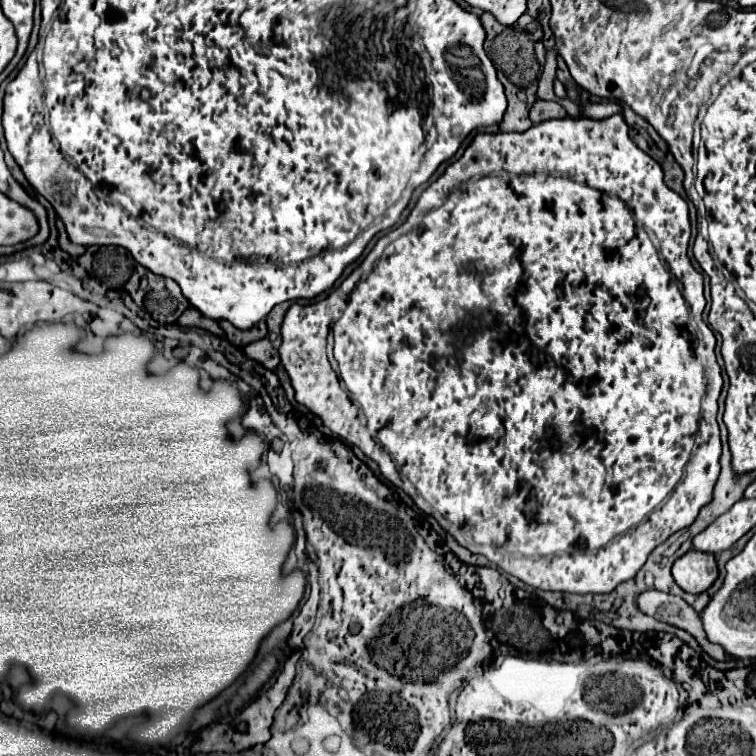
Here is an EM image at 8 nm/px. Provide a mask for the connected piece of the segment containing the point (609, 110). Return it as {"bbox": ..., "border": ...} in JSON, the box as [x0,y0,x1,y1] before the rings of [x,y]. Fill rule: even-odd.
{"bbox":[582,103,620,119],"border":[[[588,103],[588,105],[584,105],[582,117],[604,119],[604,117],[614,115],[614,113],[620,113],[620,107],[616,103]]]}

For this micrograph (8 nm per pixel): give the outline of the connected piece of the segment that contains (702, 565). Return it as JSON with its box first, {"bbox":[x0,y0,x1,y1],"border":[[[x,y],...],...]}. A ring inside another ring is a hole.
{"bbox":[672,549,718,593],"border":[[[690,549],[672,567],[674,581],[688,593],[704,593],[718,577],[718,565],[712,553]]]}

